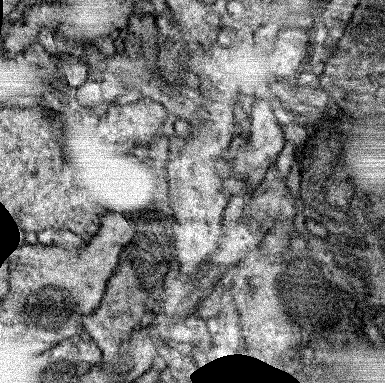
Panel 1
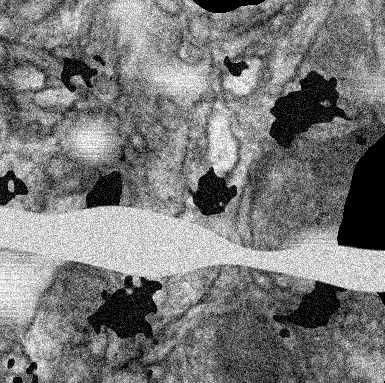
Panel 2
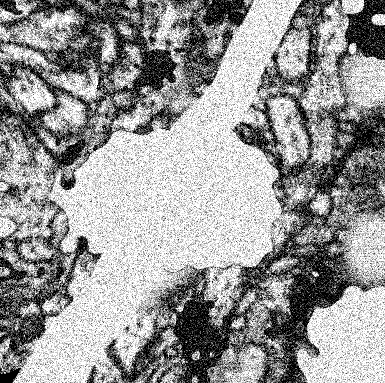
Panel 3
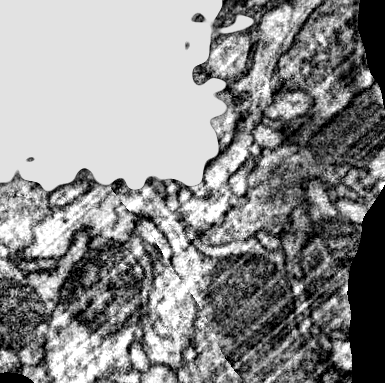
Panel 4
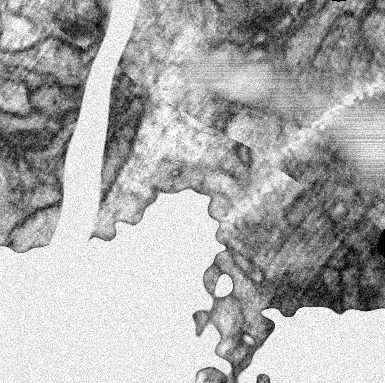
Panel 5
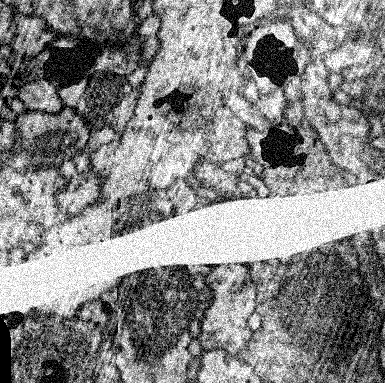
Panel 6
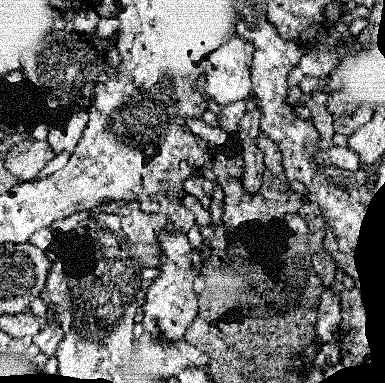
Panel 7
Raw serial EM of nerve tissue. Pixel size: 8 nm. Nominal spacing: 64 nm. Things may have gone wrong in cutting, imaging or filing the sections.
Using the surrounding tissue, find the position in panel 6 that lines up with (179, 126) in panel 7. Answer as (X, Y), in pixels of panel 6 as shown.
(225, 109)

